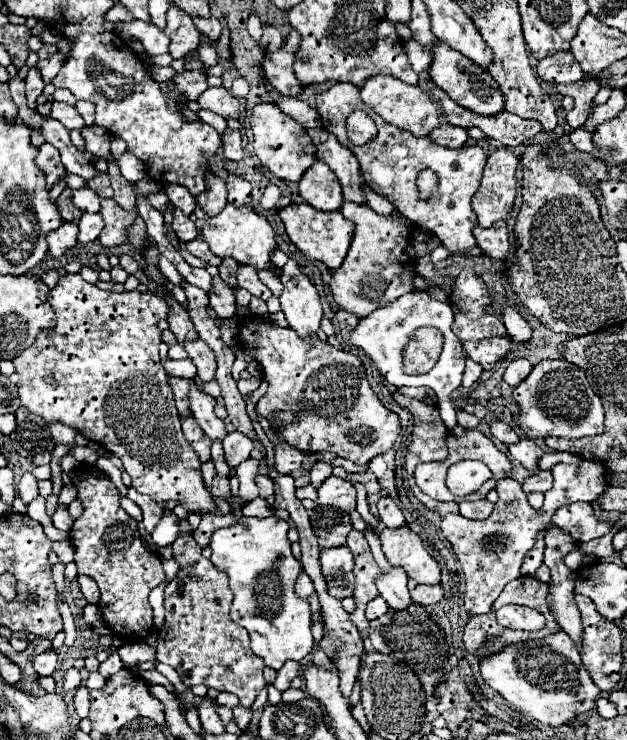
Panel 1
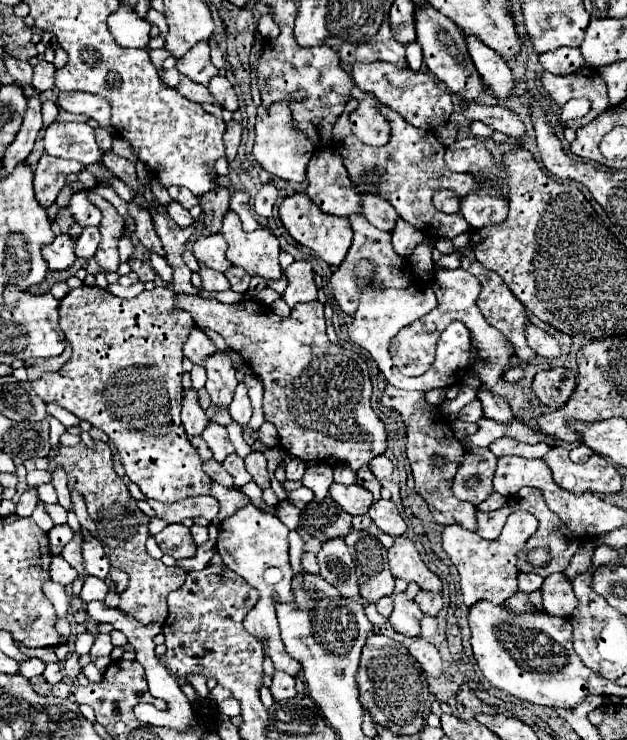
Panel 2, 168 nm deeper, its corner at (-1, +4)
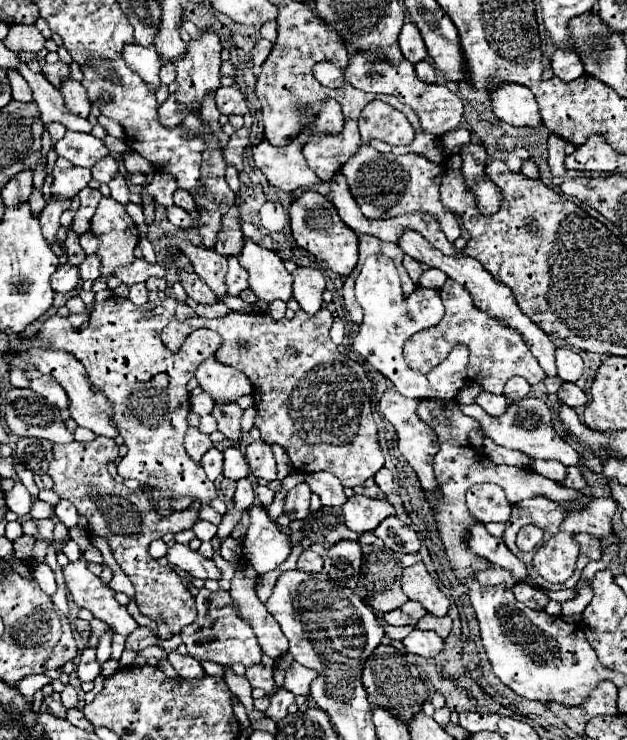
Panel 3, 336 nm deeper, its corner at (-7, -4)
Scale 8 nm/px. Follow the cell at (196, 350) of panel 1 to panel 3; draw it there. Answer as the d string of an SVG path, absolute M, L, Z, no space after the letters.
M236 402L230 404L214 404L212 416L218 422L218 430L232 440L240 440L242 432L240 432L240 418L242 418L242 408Z

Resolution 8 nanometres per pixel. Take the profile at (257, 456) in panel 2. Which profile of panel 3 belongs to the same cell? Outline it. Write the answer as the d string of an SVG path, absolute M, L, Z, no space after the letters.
M252 442L246 448L246 460L250 466L250 472L260 480L276 480L276 462L272 456L272 450L266 442Z

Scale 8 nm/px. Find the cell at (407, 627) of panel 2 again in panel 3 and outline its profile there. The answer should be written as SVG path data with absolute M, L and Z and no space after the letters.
M414 628L404 640L402 644L408 648L408 652L412 654L420 654L420 656L436 656L442 650L442 638L438 638L434 632L430 630L418 630Z

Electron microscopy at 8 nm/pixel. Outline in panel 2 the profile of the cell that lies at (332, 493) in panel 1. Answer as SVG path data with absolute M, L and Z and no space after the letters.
M332 484L330 488L330 496L334 498L334 502L338 502L348 514L352 516L360 516L366 514L368 508L372 506L374 498L366 488L360 488L358 484L352 486L344 486L344 484Z

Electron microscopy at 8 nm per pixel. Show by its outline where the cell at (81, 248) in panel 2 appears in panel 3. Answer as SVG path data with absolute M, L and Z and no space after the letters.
M86 256L80 264L80 278L82 280L96 280L100 276L100 260L96 256Z

